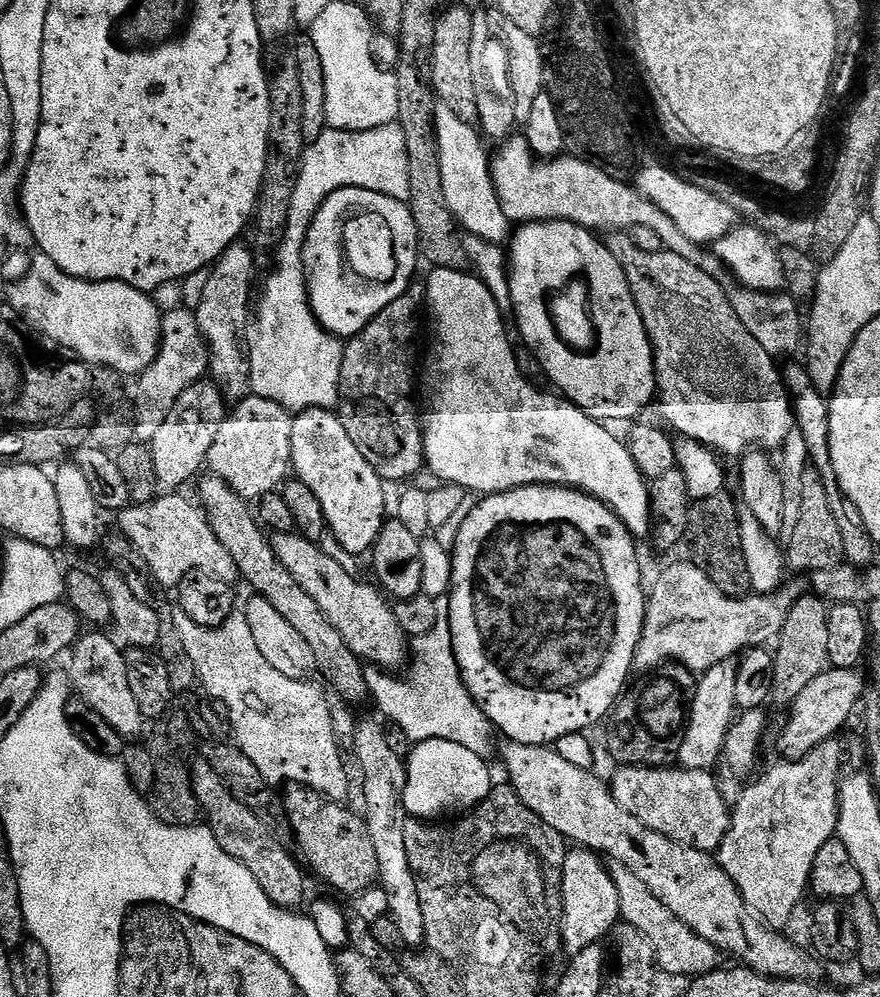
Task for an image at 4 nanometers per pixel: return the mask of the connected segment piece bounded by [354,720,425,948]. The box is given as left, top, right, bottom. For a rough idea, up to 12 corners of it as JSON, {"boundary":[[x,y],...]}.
{"boundary":[[374,720],[354,730],[365,824],[410,948],[425,916],[406,854],[407,765]]}

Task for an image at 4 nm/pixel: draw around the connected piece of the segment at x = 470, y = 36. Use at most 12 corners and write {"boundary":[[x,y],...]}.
{"boundary":[[464,6],[437,16],[428,73],[460,121],[480,123],[474,20]]}

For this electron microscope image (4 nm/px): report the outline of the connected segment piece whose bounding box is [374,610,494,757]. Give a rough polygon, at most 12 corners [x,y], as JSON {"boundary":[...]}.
{"boundary":[[449,611],[413,637],[407,680],[376,696],[411,743],[487,757],[494,729],[470,695]]}

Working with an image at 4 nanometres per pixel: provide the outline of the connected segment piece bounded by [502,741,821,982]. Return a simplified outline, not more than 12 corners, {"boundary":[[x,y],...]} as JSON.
{"boundary":[[507,741],[510,786],[565,841],[626,866],[745,968],[815,981],[709,853],[650,830],[595,771]]}

